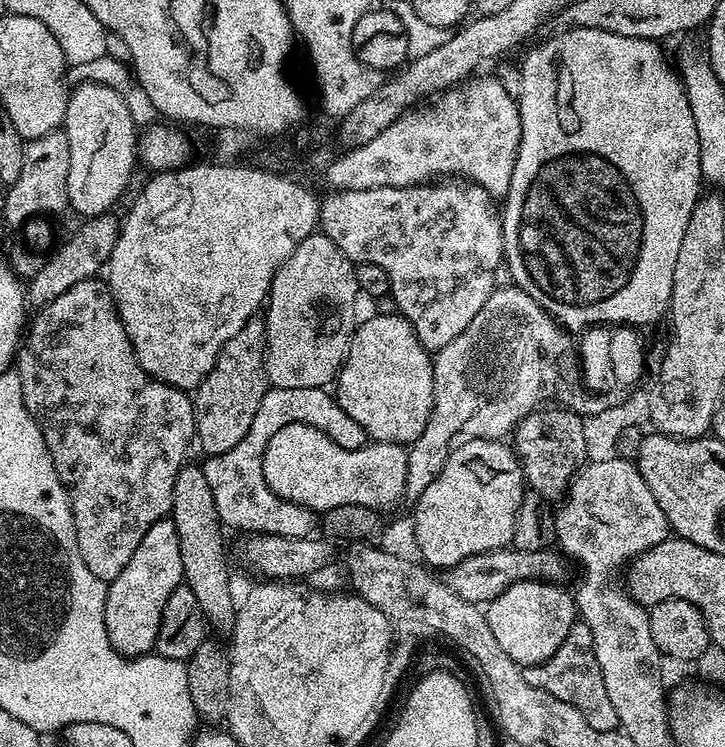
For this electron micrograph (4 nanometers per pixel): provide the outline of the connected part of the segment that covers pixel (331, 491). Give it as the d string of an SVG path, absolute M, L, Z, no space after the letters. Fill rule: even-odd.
M287 424L268 439L266 454L262 458L262 474L268 489L278 498L311 508L313 513L321 514L332 507L356 503L358 506L384 510L392 508L400 499L405 499L408 486L408 452L403 444L366 442L361 448L338 446L322 430L309 424Z

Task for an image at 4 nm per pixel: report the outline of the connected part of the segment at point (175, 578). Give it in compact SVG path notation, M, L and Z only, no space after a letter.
M170 518L154 522L154 526L146 530L142 542L138 542L138 550L134 550L130 562L126 562L122 574L108 584L104 607L106 634L121 656L146 656L155 649L166 598L181 587L183 578L182 548L178 546L178 530L174 522Z

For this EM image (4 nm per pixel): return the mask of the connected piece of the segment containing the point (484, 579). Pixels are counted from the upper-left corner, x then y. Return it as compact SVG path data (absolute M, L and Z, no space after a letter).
M511 546L495 548L493 552L474 554L447 573L446 583L458 598L466 598L466 602L483 605L485 602L498 598L510 586L520 580L542 580L545 582L563 581L566 560L559 551L549 550L518 550Z

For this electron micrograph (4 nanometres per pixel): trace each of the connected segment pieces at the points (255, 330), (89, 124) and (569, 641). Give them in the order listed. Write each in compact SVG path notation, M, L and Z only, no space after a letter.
M252 316L222 346L210 374L202 378L202 382L194 390L192 409L196 415L195 443L200 444L204 454L217 456L226 454L233 446L238 446L242 438L246 438L246 430L250 430L250 422L254 422L254 414L258 414L258 406L262 406L262 398L268 393L268 370L266 367L266 349L268 331L264 325L265 317Z
M79 84L68 94L62 130L70 142L68 203L80 218L109 213L116 199L128 188L132 171L138 168L138 125L126 103L110 86Z
M577 619L570 634L566 634L562 646L558 646L558 650L554 650L546 662L527 665L524 677L530 686L538 686L554 694L554 698L562 698L562 702L578 709L582 718L594 726L594 730L617 731L614 705L606 694L606 682L602 682L602 666L598 666L598 658L594 654L594 634L590 634L590 626L586 626L584 620Z

